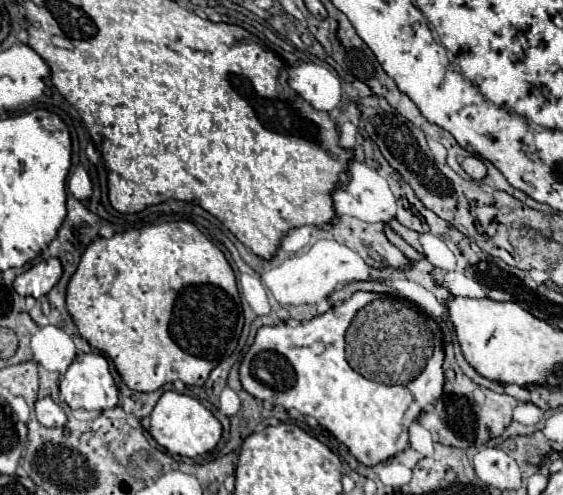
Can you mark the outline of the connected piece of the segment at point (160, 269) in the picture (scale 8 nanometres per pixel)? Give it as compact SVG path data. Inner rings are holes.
M170 221L170 223L158 223L158 225L148 225L148 227L140 227L140 229L130 229L130 231L122 231L116 233L112 239L104 239L98 237L96 241L92 241L86 251L80 257L78 269L76 273L70 277L68 281L68 289L66 289L66 309L72 317L72 321L76 323L80 335L90 343L90 347L106 353L116 371L120 373L122 381L132 389L132 391L156 391L166 383L172 383L176 379L184 381L186 385L204 385L210 371L226 357L232 355L232 351L236 349L238 343L238 335L242 331L244 325L244 317L242 317L242 305L240 305L240 295L236 289L236 279L234 279L234 271L230 267L230 263L226 261L224 253L210 241L206 239L206 235L192 225L190 221Z

